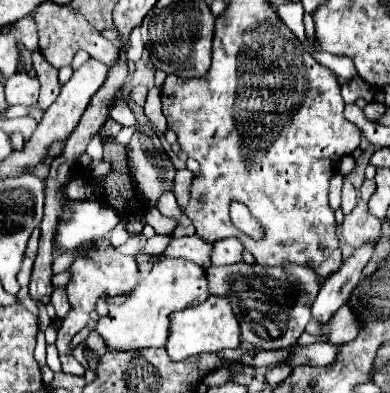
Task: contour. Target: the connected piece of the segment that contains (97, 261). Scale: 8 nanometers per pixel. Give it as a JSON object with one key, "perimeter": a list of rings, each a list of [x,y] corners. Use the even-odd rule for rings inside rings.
{"perimeter":[[[105,236],[105,238],[99,238],[99,240],[91,242],[91,244],[89,244],[87,260],[77,260],[69,270],[71,270],[73,276],[71,276],[71,282],[67,284],[67,296],[69,296],[69,302],[71,302],[73,310],[65,316],[65,320],[63,320],[61,328],[59,328],[55,346],[59,348],[63,372],[65,372],[65,374],[71,374],[71,376],[83,376],[83,374],[85,374],[85,368],[73,358],[71,348],[69,348],[71,338],[73,338],[83,326],[87,326],[89,316],[91,316],[91,312],[95,310],[99,298],[129,294],[129,292],[137,286],[137,282],[139,282],[139,268],[137,268],[137,262],[135,262],[133,256],[123,256],[119,250],[115,250],[115,248],[111,246],[109,238]]]}

